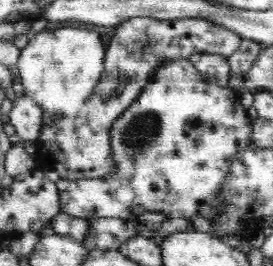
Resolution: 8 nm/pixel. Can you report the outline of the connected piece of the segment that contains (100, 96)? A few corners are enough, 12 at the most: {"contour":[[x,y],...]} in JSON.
{"contour":[[204,19],[114,27],[78,116],[47,117],[36,167],[108,179],[112,123],[165,61],[229,57],[241,36]]}

